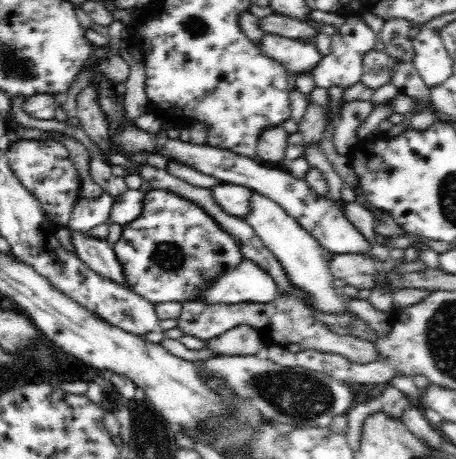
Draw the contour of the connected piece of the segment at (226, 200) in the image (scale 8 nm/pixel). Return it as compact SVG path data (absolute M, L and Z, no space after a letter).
M220 183L210 190L224 212L242 219L250 212L250 189L236 184Z

